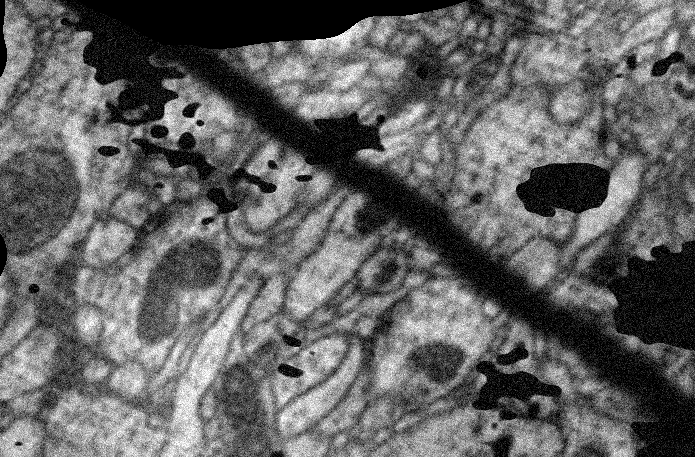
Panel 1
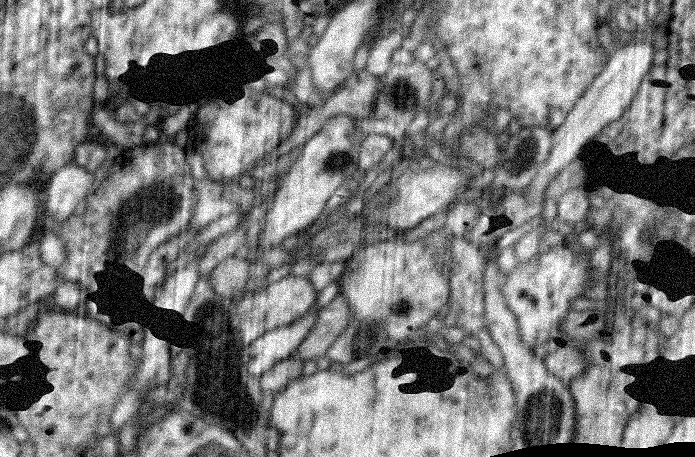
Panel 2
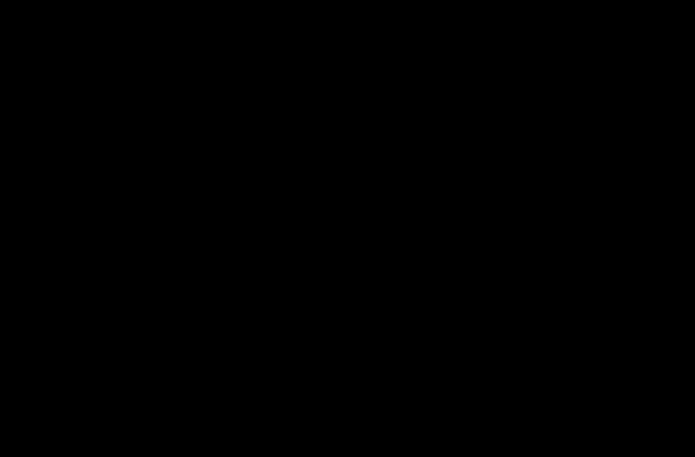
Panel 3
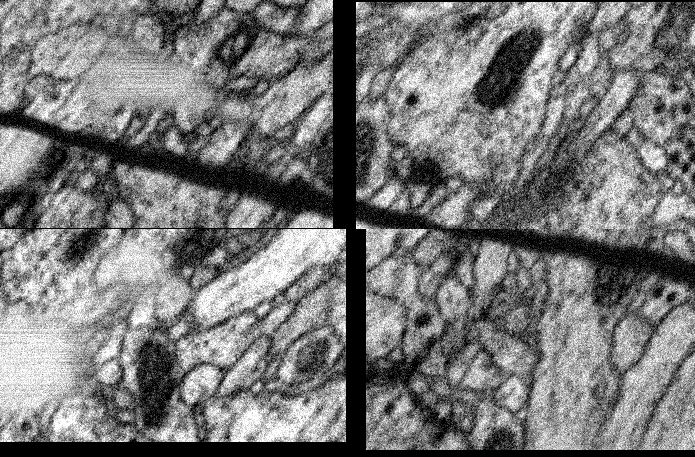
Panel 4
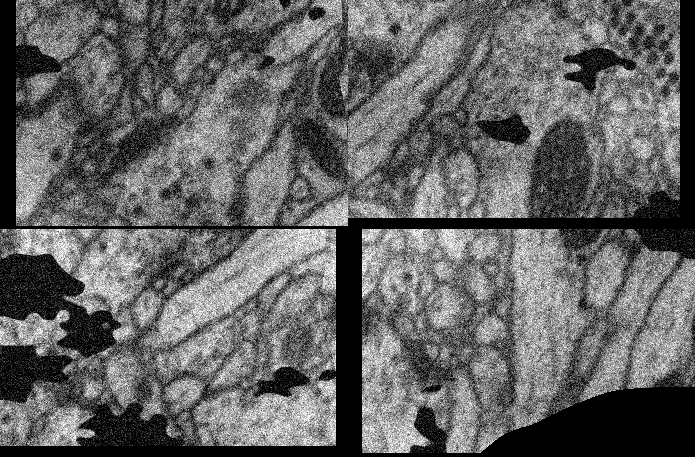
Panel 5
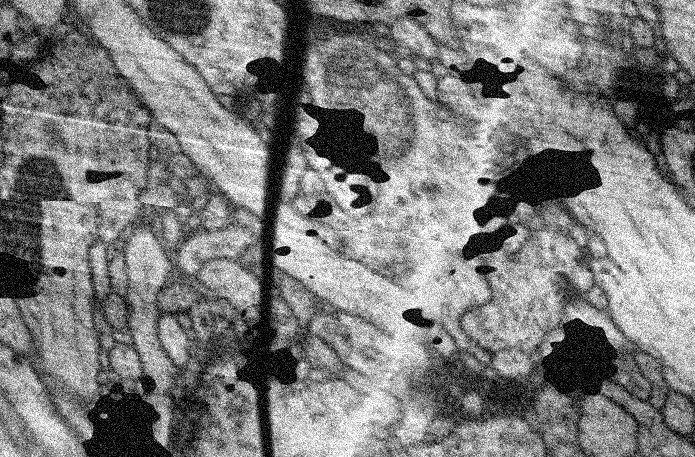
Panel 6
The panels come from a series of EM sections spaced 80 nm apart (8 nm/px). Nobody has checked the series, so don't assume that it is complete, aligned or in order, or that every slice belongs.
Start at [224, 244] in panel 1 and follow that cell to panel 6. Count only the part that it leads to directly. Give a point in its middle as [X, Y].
[528, 292]

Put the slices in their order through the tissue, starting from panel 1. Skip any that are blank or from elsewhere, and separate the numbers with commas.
1, 2, 4, 5, 6

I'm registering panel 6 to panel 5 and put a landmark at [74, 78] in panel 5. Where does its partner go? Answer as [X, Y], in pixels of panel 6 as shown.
[536, 82]

